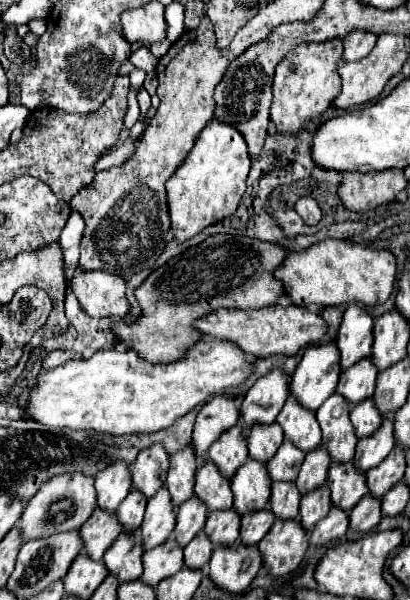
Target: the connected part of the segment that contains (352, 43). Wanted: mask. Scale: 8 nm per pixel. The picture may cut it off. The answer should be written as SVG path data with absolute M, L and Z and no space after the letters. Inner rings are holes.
M351 32L343 40L343 48L345 48L343 60L347 60L347 62L361 60L365 54L369 54L373 50L375 42L377 42L377 36L371 32Z

